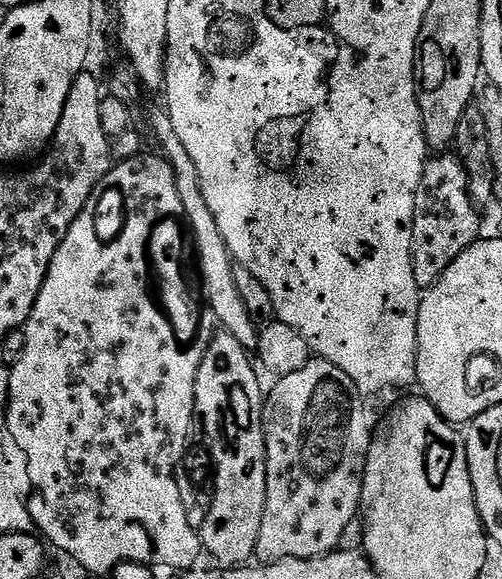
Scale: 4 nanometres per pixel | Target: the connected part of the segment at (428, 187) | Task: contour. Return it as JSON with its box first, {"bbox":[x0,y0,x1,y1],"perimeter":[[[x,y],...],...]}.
{"bbox":[412,154,481,290],"perimeter":[[[436,154],[424,165],[424,177],[416,191],[416,209],[412,215],[412,265],[414,282],[427,290],[438,282],[450,262],[474,241],[481,239],[480,216],[468,192],[468,179],[455,154]]]}

